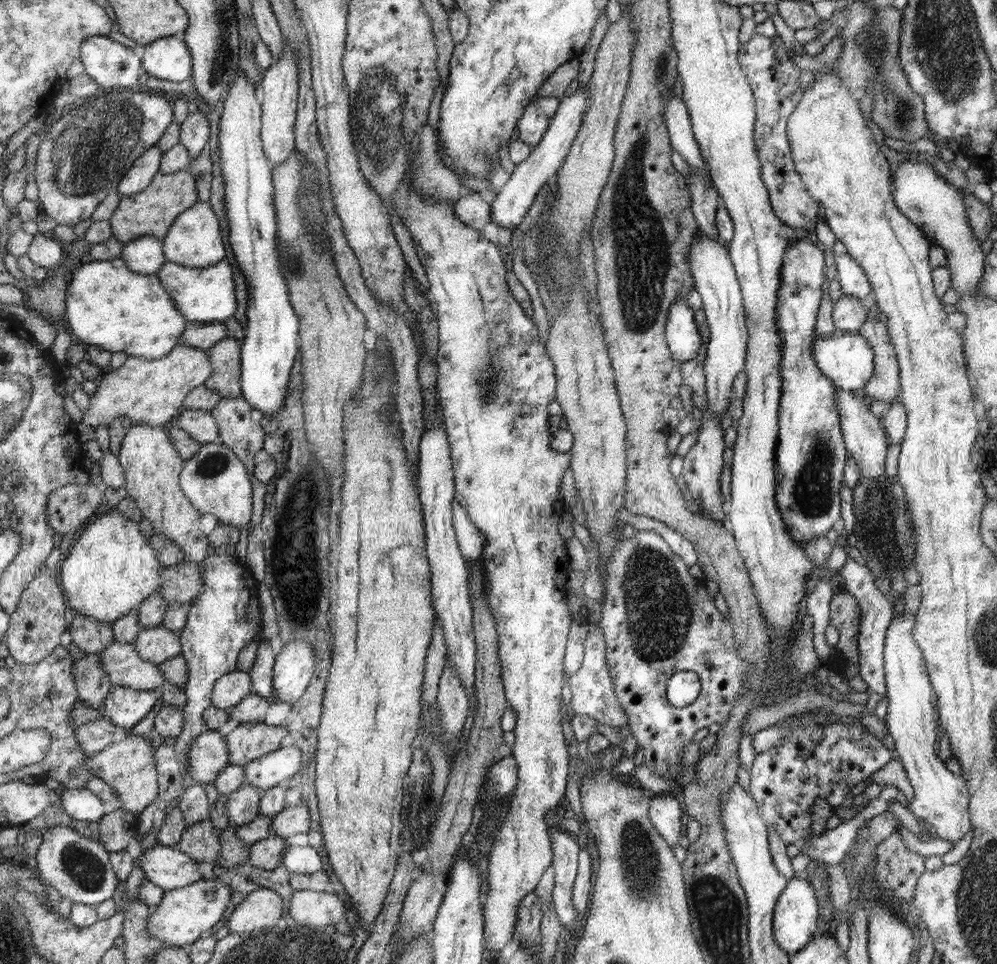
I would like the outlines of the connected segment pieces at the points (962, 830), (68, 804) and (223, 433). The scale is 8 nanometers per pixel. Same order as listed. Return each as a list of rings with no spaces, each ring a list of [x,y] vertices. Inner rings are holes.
[[[904,612],[893,617],[885,632],[884,668],[885,696],[887,697],[887,716],[885,719],[888,733],[894,739],[894,754],[900,760],[905,775],[912,788],[914,799],[909,810],[917,818],[923,818],[934,828],[934,835],[952,844],[972,830],[969,813],[968,788],[966,778],[950,772],[944,762],[934,754],[936,738],[936,708],[932,706],[934,689],[928,674],[923,650],[914,637],[915,614]]]
[[[87,788],[64,789],[61,796],[64,812],[76,820],[98,822],[100,818],[116,808]]]
[[[222,397],[209,410],[219,425],[219,440],[253,470],[253,457],[263,450],[266,432],[260,418],[252,418],[252,405],[243,397]]]

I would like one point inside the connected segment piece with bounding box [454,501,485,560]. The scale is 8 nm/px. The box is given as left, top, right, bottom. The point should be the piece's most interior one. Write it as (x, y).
(471, 539)

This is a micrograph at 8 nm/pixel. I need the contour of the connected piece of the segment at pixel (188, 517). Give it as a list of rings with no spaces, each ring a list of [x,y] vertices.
[[[133,424],[123,438],[117,457],[125,470],[126,482],[123,487],[129,498],[138,505],[143,519],[153,525],[155,534],[165,536],[177,544],[185,556],[184,562],[203,561],[211,552],[212,545],[200,529],[199,510],[196,510],[179,485],[179,474],[185,459],[180,458],[179,451],[172,446],[170,434],[164,430],[164,426],[152,428]]]

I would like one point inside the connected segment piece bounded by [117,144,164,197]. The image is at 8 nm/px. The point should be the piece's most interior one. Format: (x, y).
(143, 172)

